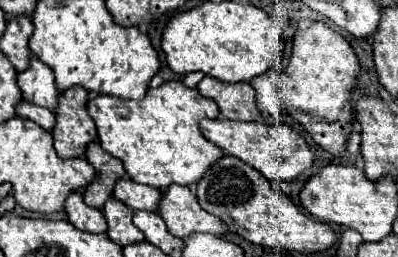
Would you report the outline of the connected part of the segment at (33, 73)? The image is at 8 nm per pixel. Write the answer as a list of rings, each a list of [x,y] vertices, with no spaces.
[[[32,57],[30,67],[24,73],[18,73],[18,87],[22,89],[24,99],[28,99],[30,103],[48,107],[52,113],[56,111],[58,91],[56,91],[52,69],[48,69],[36,57]]]

